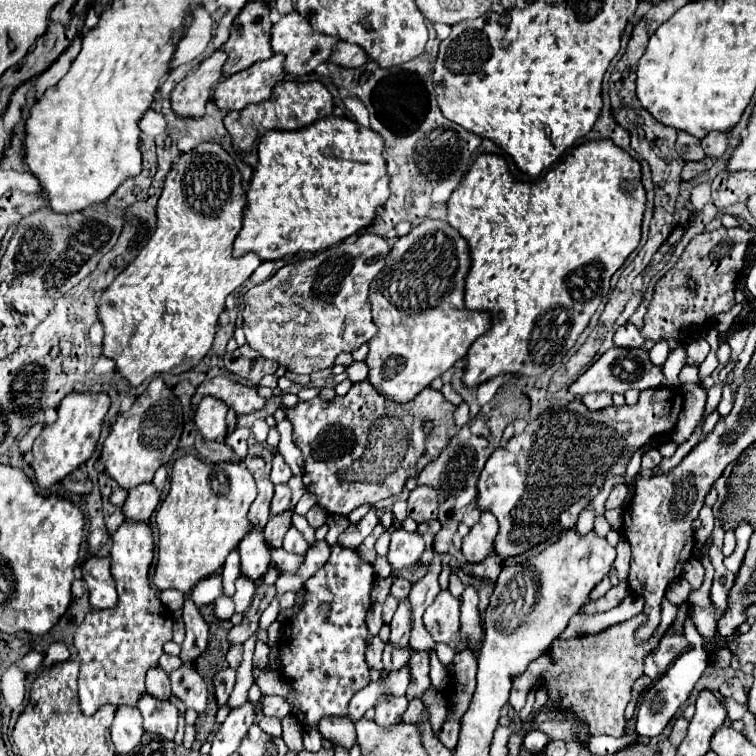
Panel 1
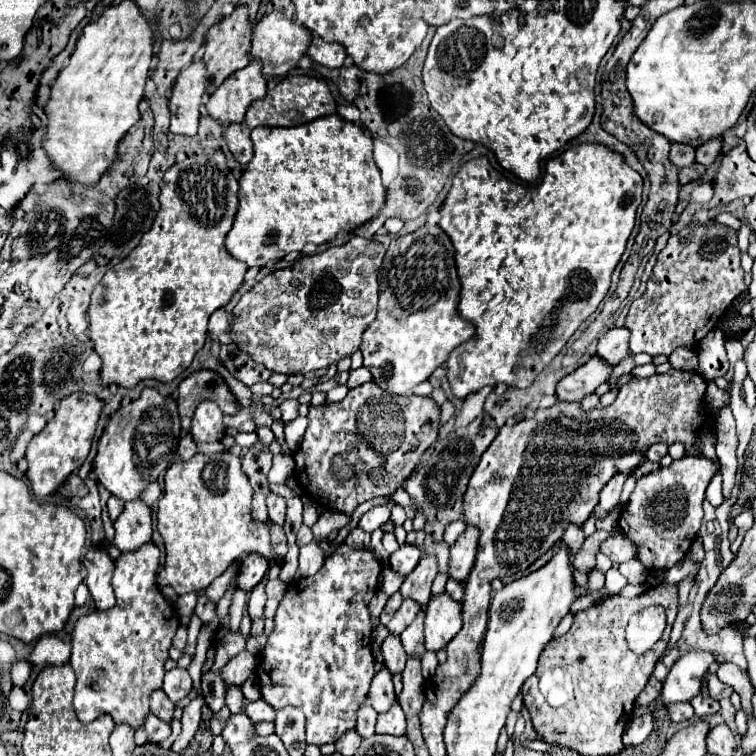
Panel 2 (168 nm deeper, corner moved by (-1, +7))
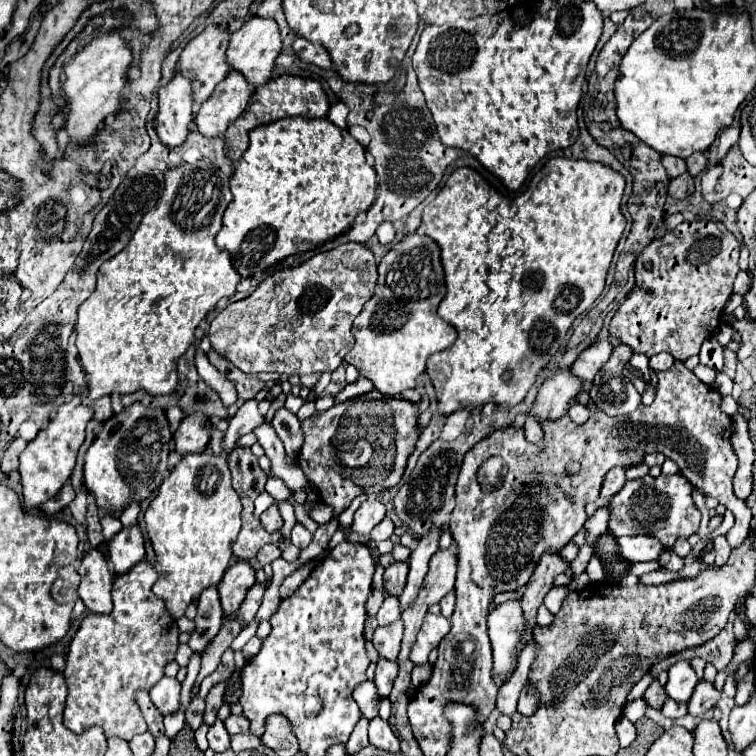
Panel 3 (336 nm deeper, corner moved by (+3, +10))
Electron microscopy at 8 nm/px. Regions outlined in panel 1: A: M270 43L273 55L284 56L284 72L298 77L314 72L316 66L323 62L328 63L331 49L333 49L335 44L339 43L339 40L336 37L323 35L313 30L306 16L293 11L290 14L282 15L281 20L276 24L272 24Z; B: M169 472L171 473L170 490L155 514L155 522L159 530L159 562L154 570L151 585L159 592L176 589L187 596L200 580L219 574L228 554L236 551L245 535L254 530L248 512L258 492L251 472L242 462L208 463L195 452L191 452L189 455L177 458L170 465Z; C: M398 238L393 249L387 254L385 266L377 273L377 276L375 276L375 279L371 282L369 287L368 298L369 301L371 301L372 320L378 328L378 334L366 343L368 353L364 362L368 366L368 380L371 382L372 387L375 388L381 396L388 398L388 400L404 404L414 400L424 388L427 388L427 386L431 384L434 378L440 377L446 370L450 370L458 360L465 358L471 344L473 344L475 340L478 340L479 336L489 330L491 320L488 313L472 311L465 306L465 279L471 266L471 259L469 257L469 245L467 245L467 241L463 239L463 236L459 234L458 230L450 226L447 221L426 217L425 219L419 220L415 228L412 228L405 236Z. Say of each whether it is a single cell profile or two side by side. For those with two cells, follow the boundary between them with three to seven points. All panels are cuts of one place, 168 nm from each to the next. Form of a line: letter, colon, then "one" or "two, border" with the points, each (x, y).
A: one
B: one
C: one

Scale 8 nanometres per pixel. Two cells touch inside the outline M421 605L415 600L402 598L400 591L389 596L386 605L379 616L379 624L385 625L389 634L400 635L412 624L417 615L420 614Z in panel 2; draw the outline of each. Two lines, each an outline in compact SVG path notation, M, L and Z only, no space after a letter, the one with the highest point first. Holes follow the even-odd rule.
M396 591L396 593L393 593L391 596L389 596L386 605L381 611L378 623L385 626L388 625L394 613L396 613L397 609L402 606L402 602L404 602L404 598L401 597L400 591Z
M410 597L404 598L402 606L397 609L388 625L386 625L389 634L400 635L412 624L417 615L420 614L421 605Z

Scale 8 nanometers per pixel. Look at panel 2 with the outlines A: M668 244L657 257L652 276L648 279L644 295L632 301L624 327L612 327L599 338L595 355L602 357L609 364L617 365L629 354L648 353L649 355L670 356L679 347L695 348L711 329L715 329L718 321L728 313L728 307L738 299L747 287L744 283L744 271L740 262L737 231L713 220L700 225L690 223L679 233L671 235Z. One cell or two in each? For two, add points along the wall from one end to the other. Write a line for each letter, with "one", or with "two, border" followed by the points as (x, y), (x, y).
A: two, border (625, 325), (630, 333), (628, 348), (631, 353)

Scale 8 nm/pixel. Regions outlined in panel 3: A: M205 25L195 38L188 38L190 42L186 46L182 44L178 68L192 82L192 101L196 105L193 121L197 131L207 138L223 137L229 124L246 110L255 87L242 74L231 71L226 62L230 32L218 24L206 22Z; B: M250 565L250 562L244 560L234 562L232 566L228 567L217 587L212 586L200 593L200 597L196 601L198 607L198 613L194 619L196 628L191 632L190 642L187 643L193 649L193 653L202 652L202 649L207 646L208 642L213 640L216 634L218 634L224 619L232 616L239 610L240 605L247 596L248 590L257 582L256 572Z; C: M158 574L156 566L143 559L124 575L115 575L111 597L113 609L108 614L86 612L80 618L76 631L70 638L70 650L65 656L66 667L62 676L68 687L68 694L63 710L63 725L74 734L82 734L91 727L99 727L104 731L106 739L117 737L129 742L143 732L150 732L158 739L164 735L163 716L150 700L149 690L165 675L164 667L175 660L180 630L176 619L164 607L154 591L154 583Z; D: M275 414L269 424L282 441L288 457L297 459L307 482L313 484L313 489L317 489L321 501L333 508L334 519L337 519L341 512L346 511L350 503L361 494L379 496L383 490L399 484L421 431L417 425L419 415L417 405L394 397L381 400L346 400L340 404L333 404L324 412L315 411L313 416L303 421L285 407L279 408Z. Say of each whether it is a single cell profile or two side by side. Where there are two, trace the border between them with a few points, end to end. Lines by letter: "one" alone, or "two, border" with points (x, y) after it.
A: two, border (230, 70), (215, 86), (209, 96), (196, 106)
B: two, border (217, 587), (219, 603), (223, 619)
C: two, border (148, 691), (140, 689), (135, 694), (136, 703), (143, 716), (147, 731)
D: two, border (301, 421), (300, 427), (303, 441), (296, 454), (297, 458)

